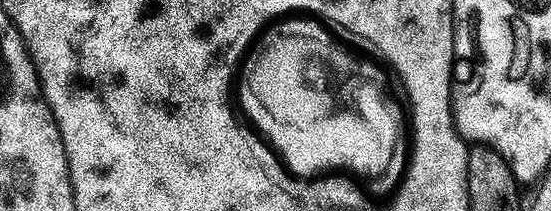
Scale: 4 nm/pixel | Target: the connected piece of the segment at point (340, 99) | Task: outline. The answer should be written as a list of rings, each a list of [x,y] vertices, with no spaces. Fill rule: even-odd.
[[[291,17],[288,21],[279,21],[271,25],[259,37],[259,42],[251,49],[251,54],[243,61],[243,74],[239,77],[239,101],[247,112],[247,117],[267,136],[267,141],[279,152],[279,157],[299,177],[311,177],[314,173],[323,173],[326,169],[348,169],[371,184],[375,193],[387,193],[403,177],[403,168],[407,165],[407,129],[403,126],[403,113],[397,102],[387,90],[387,77],[371,61],[350,53],[325,26],[319,21],[310,21],[307,17]]]

